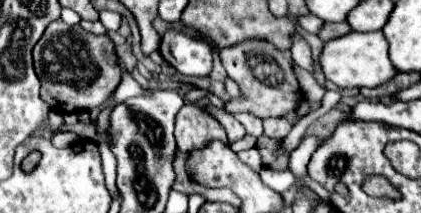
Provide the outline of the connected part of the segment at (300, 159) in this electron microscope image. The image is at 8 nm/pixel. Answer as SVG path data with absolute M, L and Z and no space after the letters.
M313 135L305 137L297 149L291 151L291 159L289 159L289 171L293 171L299 181L295 183L297 187L303 187L303 189L309 189L305 183L303 183L303 177L307 177L307 163L309 163L309 157L313 155L313 151L317 149L317 139Z

